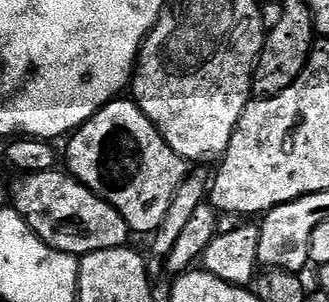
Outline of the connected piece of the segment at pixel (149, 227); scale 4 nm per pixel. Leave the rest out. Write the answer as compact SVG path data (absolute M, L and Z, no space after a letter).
M115 98L65 141L64 168L92 194L104 198L128 222L131 233L157 232L176 190L186 181L187 161L168 142L133 99Z

